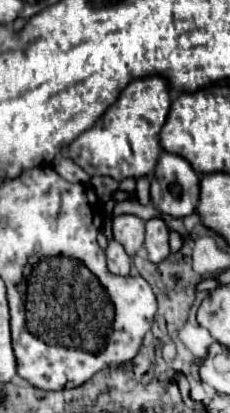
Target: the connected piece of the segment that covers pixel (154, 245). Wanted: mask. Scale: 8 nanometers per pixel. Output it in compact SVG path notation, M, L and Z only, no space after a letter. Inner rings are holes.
M152 217L146 221L146 251L152 263L160 263L170 255L168 245L168 225L160 217Z

